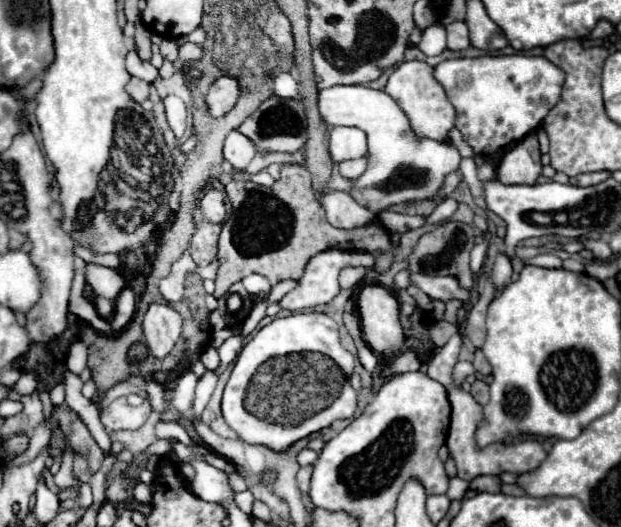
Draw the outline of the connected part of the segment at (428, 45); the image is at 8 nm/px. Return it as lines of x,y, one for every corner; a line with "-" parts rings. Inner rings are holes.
433,23
423,31
423,39
417,45
425,55
439,55
445,49
445,27
443,23

